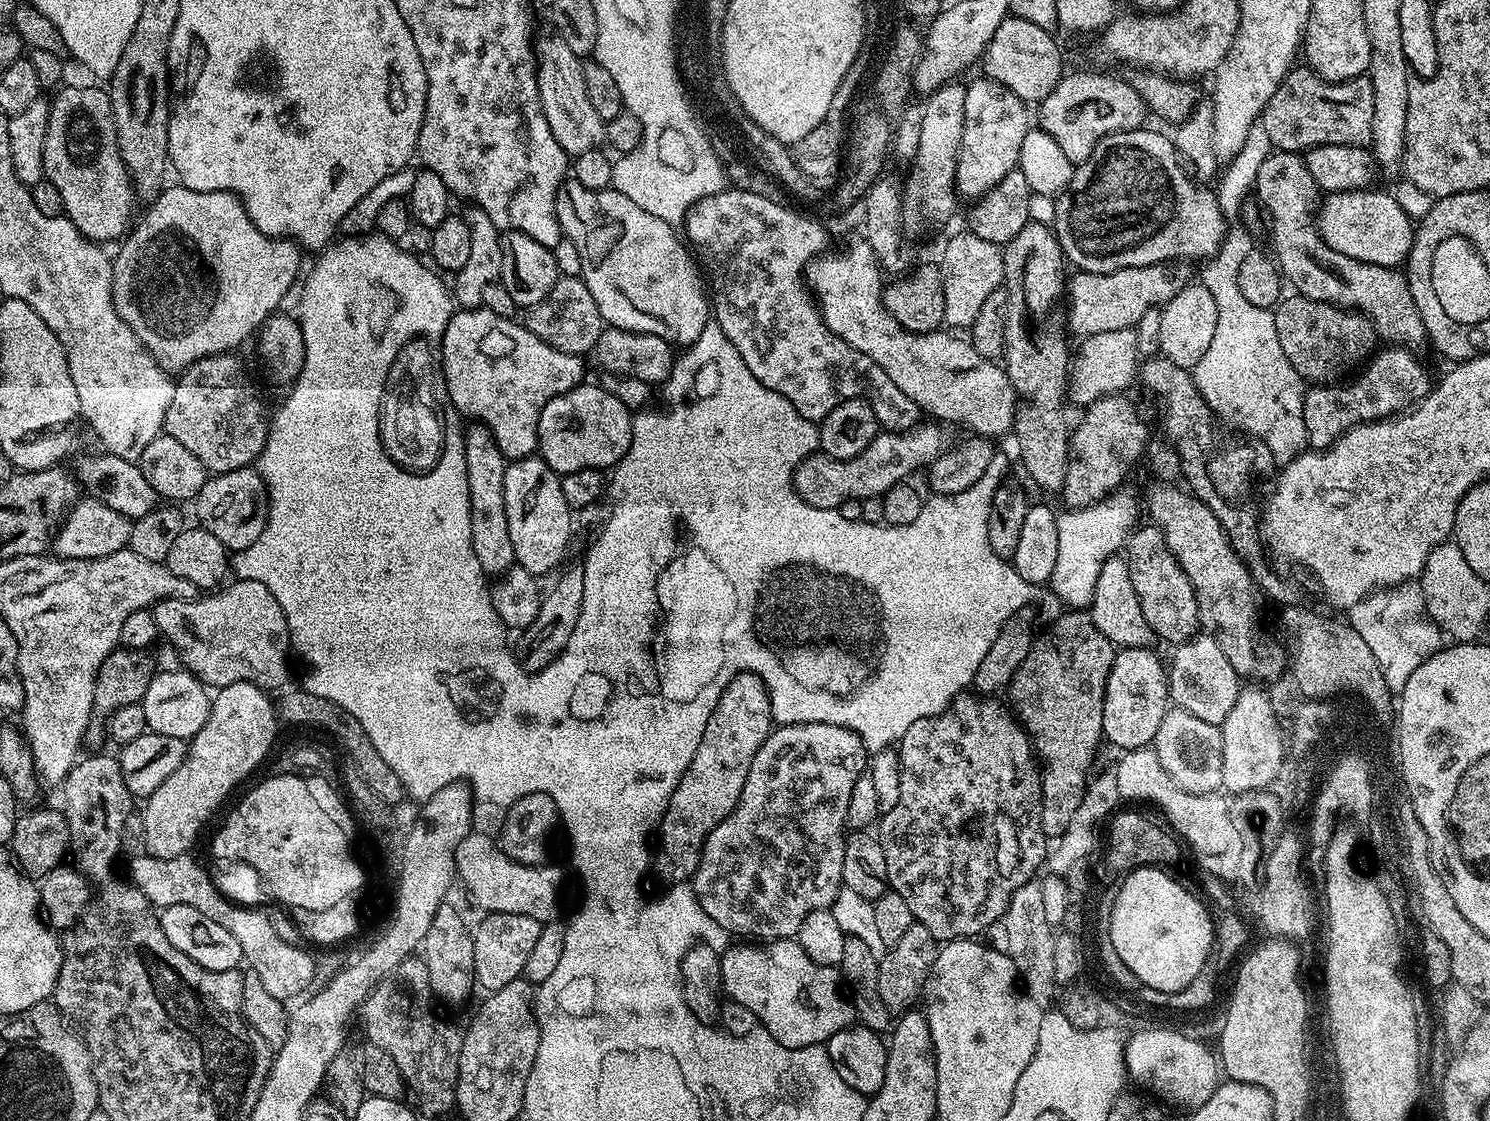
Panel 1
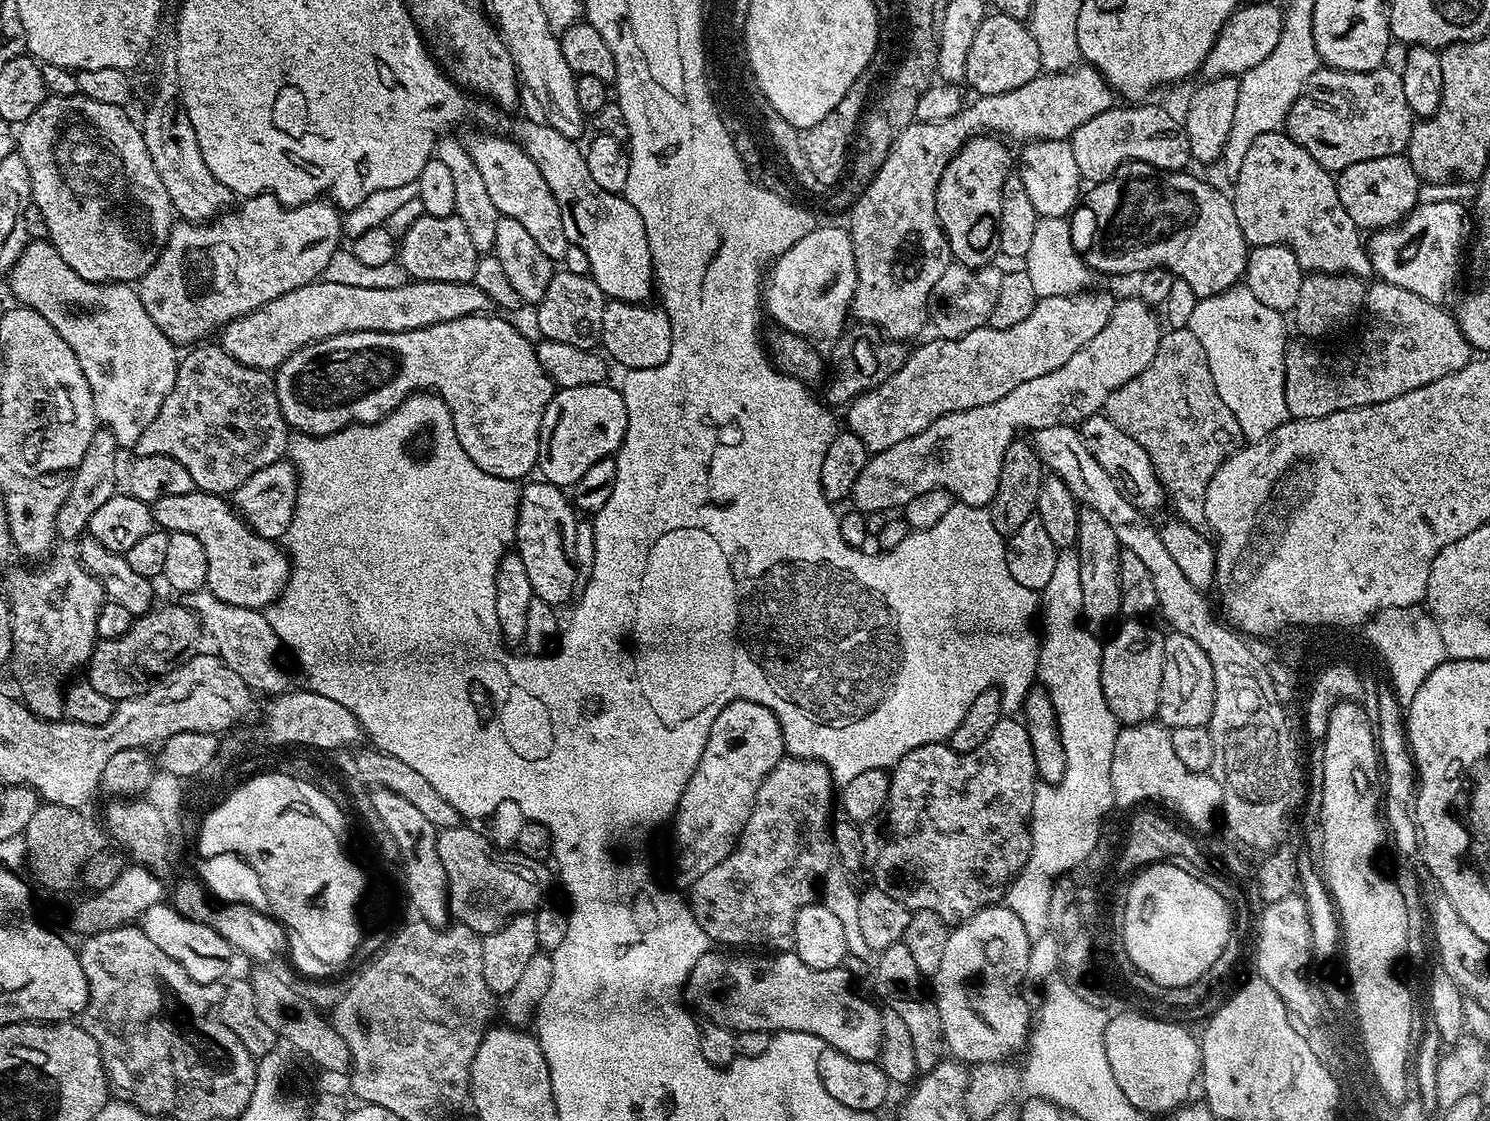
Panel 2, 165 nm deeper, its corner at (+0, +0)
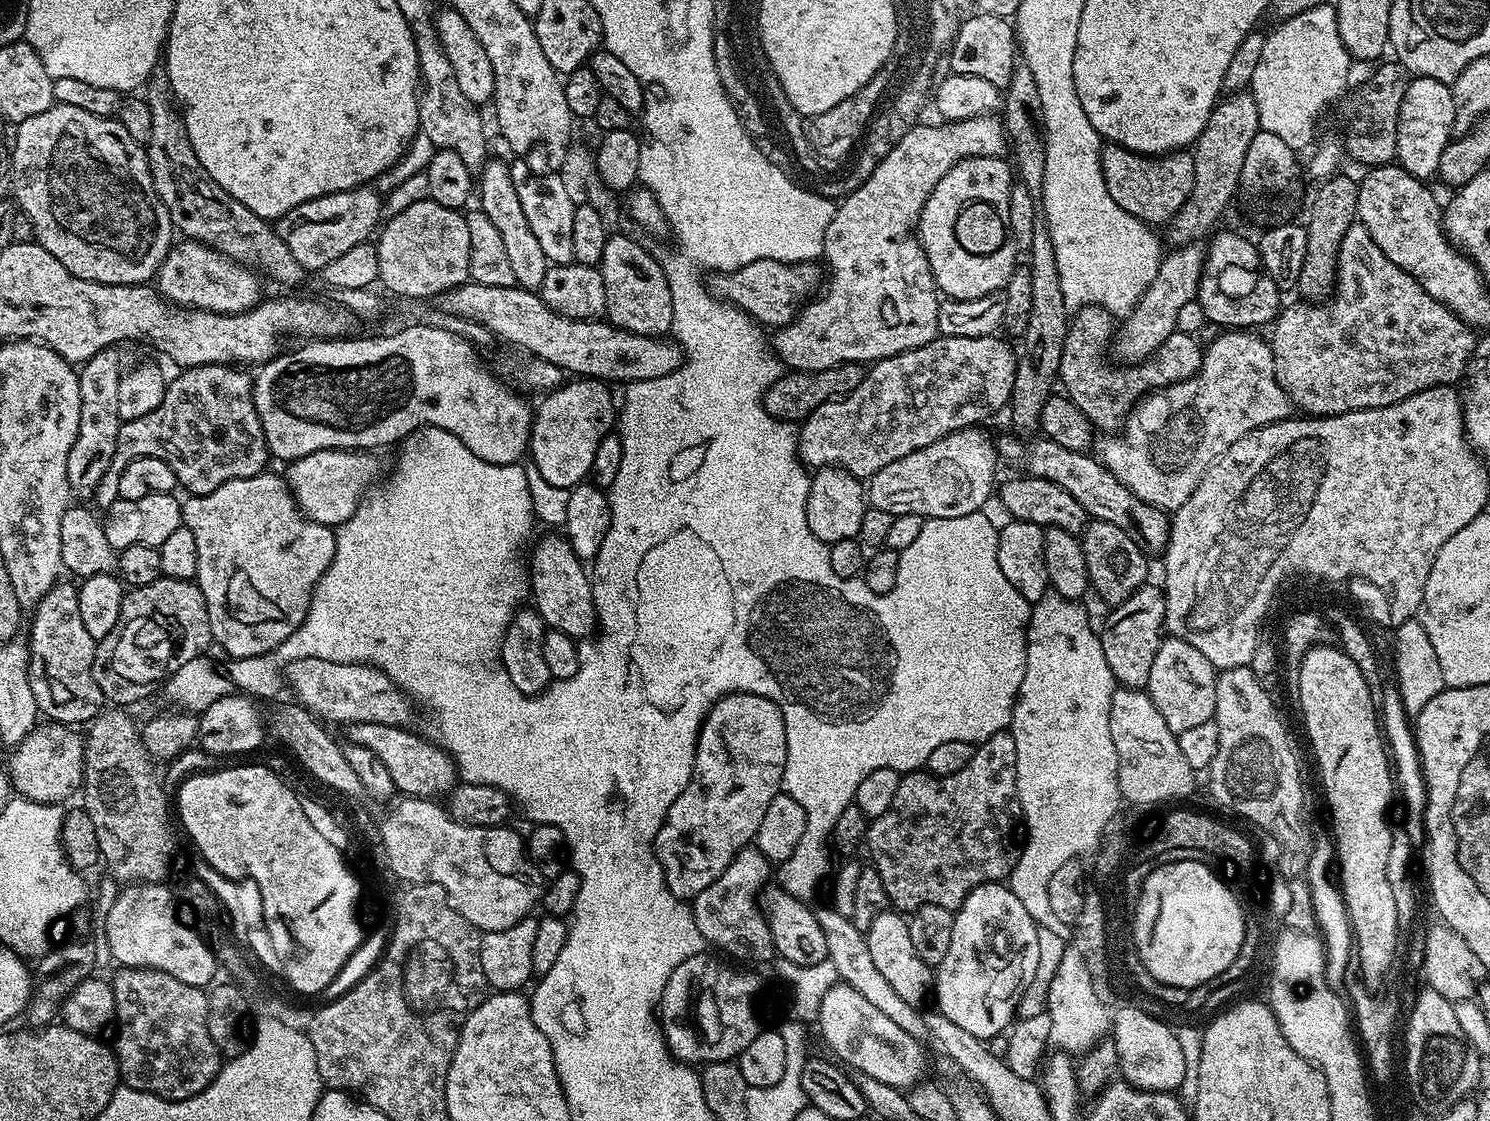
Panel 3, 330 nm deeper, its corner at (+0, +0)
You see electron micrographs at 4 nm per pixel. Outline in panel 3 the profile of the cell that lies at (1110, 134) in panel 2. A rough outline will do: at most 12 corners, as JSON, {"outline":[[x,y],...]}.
{"outline":[[1108,144],[1110,198],[1149,226],[1182,210],[1191,151],[1141,156]]}

